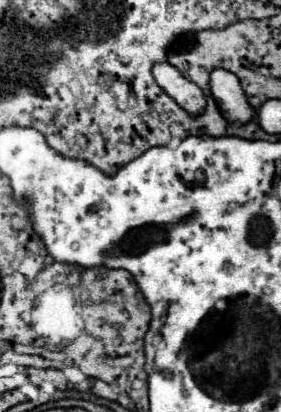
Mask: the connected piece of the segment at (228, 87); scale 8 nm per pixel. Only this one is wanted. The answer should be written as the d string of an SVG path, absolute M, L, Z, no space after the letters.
M213 69L209 75L211 95L219 103L221 113L227 121L247 123L253 117L253 109L239 85L239 79L227 69Z

